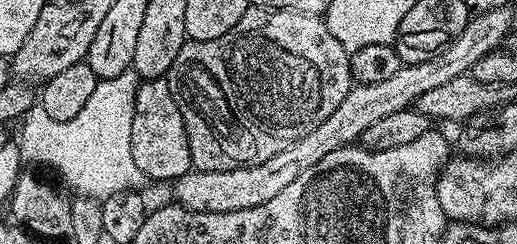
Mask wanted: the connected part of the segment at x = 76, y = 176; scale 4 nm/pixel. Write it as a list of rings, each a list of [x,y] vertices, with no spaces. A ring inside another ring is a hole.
[[[129,69],[120,76],[100,79],[88,103],[73,119],[54,120],[41,104],[33,104],[23,115],[17,141],[24,163],[53,168],[76,195],[102,200],[117,192],[134,189],[143,180],[133,161],[133,104],[140,76]]]

